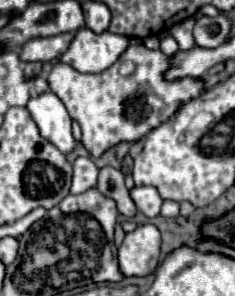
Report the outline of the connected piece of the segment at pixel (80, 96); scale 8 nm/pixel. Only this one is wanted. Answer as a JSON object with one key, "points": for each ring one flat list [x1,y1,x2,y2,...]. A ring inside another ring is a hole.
{"points":[[131,45,125,51,123,61,131,61,135,65,135,71,129,77,119,75,119,63,111,65,103,73,85,75,61,61,53,65,47,77,49,89,63,101,71,119,79,121,83,129,81,141,93,157,99,157,121,141,139,141,151,129,167,121,183,103,203,93,203,83,199,79,187,77,173,83,165,81,163,75,169,67,169,57,161,51,151,51,145,45]]}

